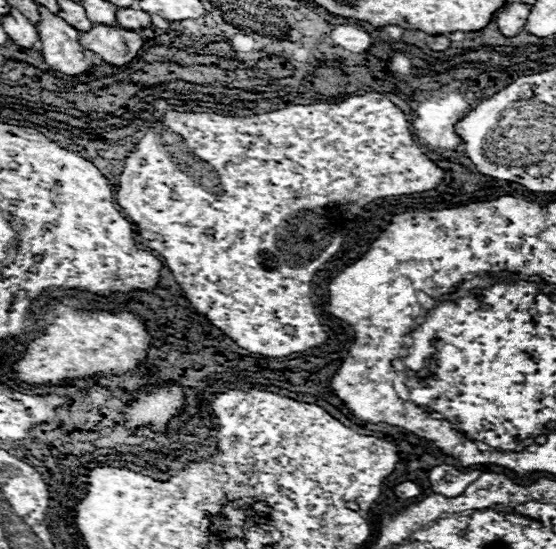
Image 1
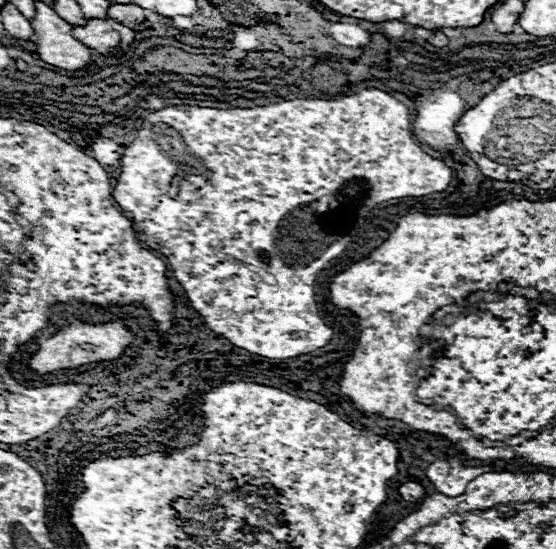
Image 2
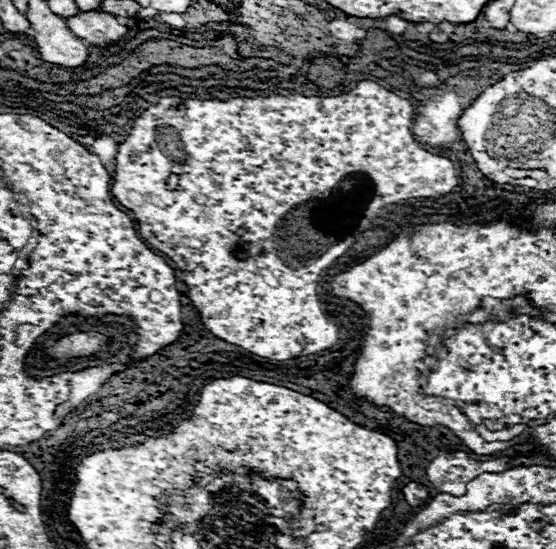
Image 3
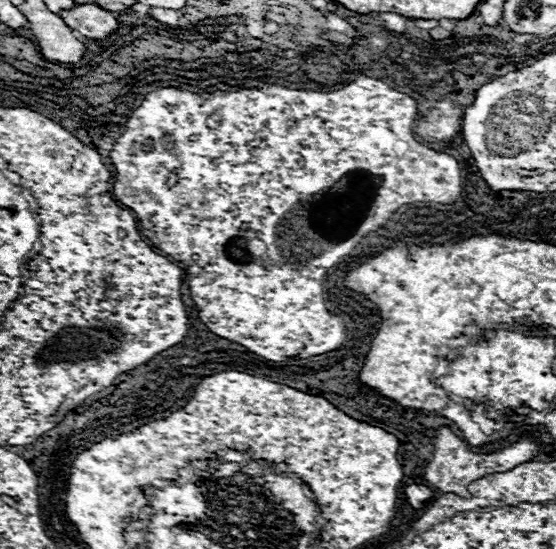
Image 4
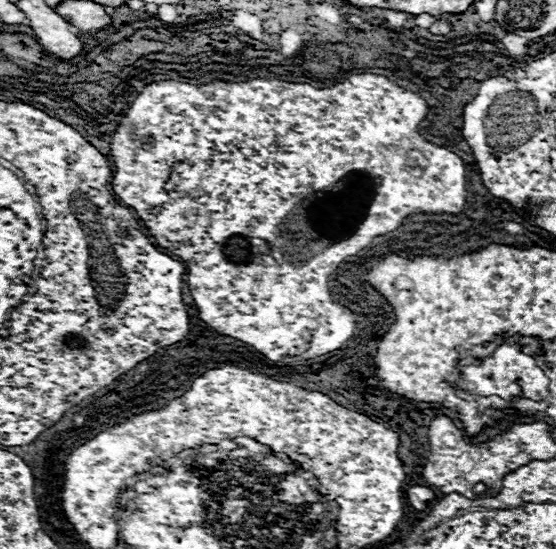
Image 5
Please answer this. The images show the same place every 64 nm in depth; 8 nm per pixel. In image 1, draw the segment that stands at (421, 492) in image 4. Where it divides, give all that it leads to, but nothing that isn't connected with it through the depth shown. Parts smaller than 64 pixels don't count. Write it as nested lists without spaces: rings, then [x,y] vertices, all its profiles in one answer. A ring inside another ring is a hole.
[[[402,482],[402,484],[394,486],[394,494],[398,498],[416,498],[416,496],[420,496],[420,486],[414,482]]]

